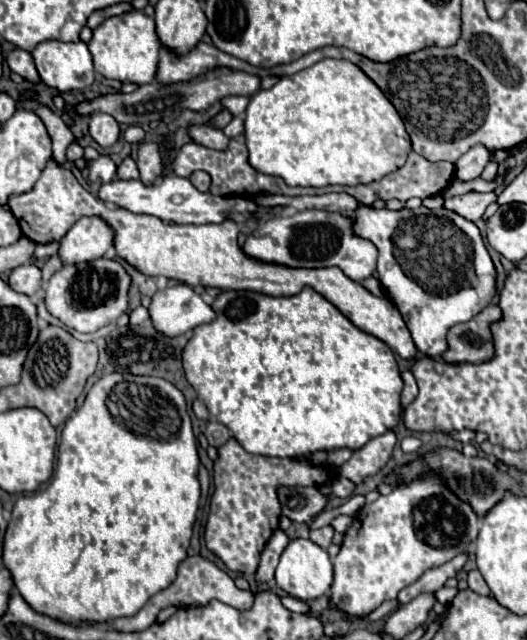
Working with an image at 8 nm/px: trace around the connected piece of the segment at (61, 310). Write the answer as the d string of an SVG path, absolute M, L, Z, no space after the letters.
M95 259L81 265L63 265L61 271L49 279L49 285L45 289L45 305L47 311L67 327L79 333L91 333L115 321L127 309L129 287L131 279L119 261Z

